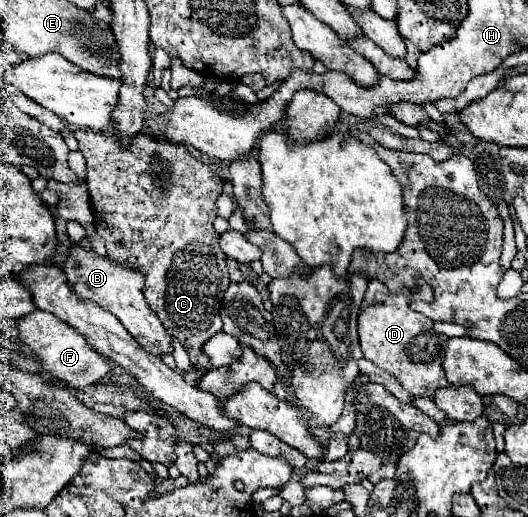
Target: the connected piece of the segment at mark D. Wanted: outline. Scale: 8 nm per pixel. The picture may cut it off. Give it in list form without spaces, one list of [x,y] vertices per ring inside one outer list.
[[[418,279],[418,291],[416,293],[410,293],[410,290],[402,289],[400,293],[396,295],[390,295],[388,303],[384,305],[370,305],[366,307],[360,317],[358,317],[358,335],[360,335],[360,347],[362,347],[362,353],[368,361],[376,363],[380,369],[392,373],[394,377],[398,377],[400,385],[410,391],[412,395],[424,395],[424,397],[434,397],[434,391],[440,389],[440,387],[446,387],[448,381],[444,377],[444,369],[442,369],[442,351],[446,349],[446,337],[444,335],[438,335],[434,333],[432,329],[432,321],[426,319],[422,313],[416,313],[410,309],[410,303],[414,299],[420,299],[424,301],[432,301],[433,291],[430,285],[424,282],[423,279]]]

